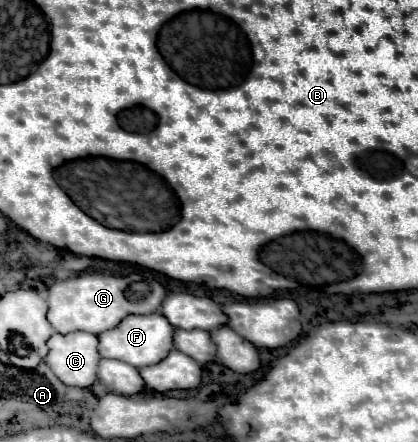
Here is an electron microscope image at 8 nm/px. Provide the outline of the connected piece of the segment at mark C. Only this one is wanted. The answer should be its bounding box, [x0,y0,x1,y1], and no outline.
[46,332,98,388]

